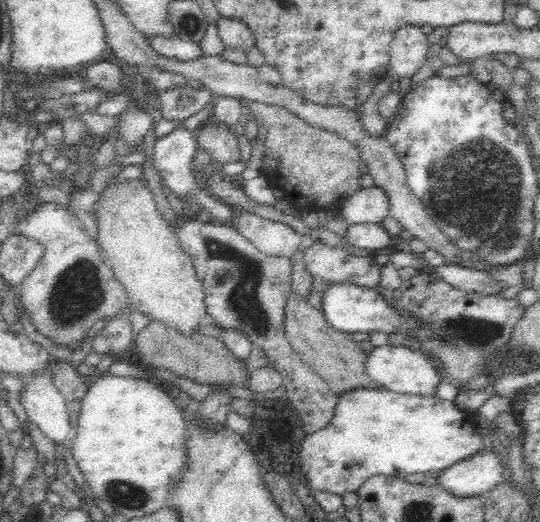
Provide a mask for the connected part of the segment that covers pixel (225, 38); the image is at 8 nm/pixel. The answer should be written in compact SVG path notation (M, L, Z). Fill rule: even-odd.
M219 16L216 27L224 49L248 51L255 46L254 33L240 19Z

